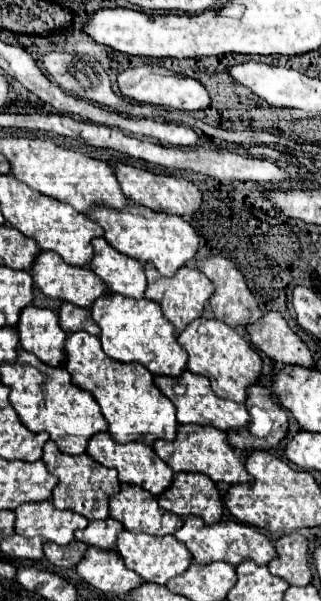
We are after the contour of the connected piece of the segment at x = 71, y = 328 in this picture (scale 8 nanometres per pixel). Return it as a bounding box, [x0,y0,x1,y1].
[58,302,100,336]

